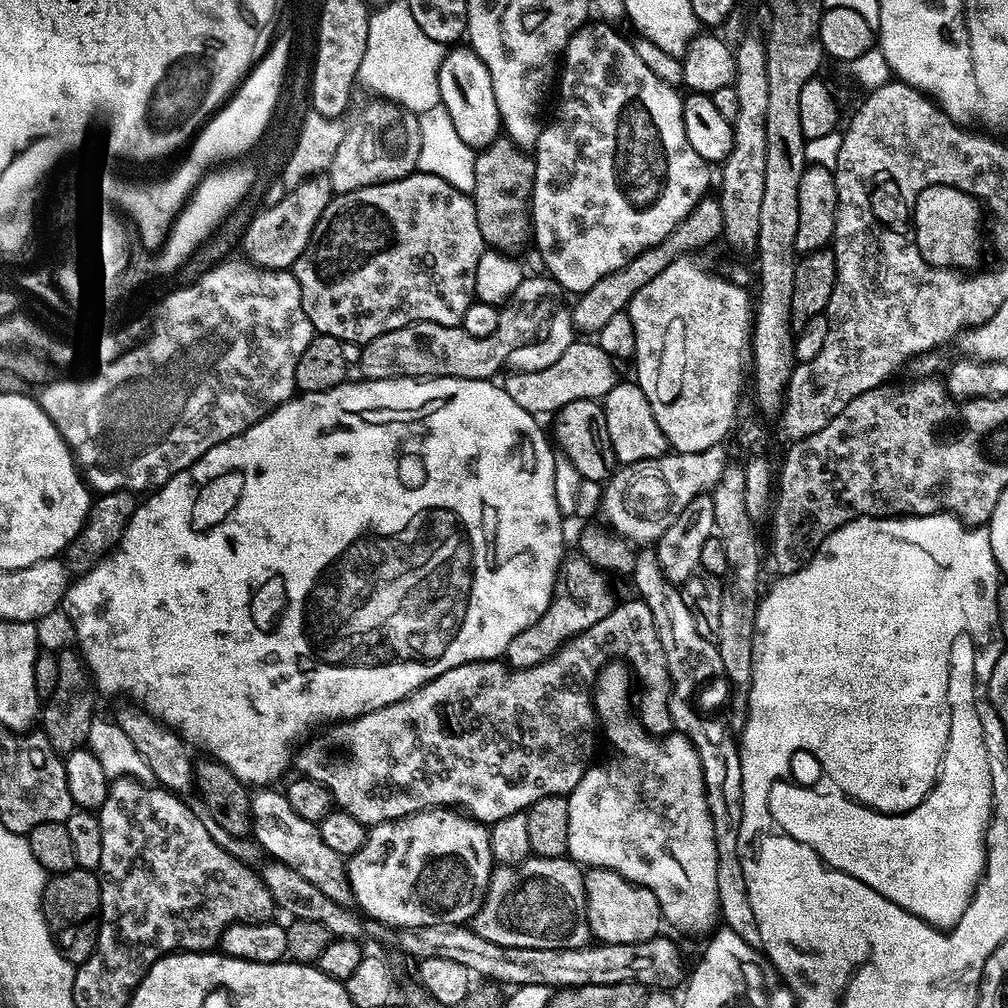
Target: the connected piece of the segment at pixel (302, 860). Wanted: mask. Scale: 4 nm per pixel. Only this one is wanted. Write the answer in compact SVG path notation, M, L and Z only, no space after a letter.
M262 788L255 793L252 799L252 836L262 845L267 855L275 861L290 866L302 878L317 886L335 904L344 907L351 907L355 903L355 895L348 880L347 865L344 858L337 854L331 846L326 845L321 834L319 825L313 821L298 815L297 811L290 806L290 802L285 793L276 792L274 788Z

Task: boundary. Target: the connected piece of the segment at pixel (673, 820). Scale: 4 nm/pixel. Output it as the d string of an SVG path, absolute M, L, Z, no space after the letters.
M608 662L597 671L594 681L594 691L592 703L596 709L596 719L602 729L602 736L608 739L608 744L616 753L609 760L593 763L584 772L583 778L574 786L572 792L567 793L568 805L570 806L570 838L568 839L568 856L581 866L589 869L605 868L614 870L622 878L626 878L631 884L637 884L639 888L648 888L654 898L658 898L660 915L665 921L668 920L680 932L705 932L713 931L720 914L720 902L718 900L718 850L714 840L714 822L710 816L708 802L706 800L706 786L704 785L704 775L702 774L702 762L698 758L698 750L688 741L687 738L679 734L656 735L644 727L641 717L632 713L632 704L628 701L628 691L631 690L634 680L630 675L630 668L624 662Z

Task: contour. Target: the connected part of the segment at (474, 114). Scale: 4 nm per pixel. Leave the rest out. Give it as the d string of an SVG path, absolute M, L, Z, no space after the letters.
M453 47L445 55L440 67L440 103L444 105L446 114L450 114L450 122L454 122L458 138L462 138L466 146L482 150L495 142L502 132L498 102L494 98L494 82L490 82L490 70L486 70L482 58L478 58L478 54L471 47L460 47Z

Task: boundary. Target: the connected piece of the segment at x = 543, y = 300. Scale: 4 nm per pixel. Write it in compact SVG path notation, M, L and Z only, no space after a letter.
M547 274L525 275L524 281L500 308L498 330L486 338L474 338L466 334L462 326L447 328L434 322L418 322L390 330L370 343L363 345L360 352L360 373L366 380L388 380L391 376L431 378L453 376L467 380L492 380L495 372L505 367L507 355L512 350L535 340L545 331L558 305L562 289L557 280Z

